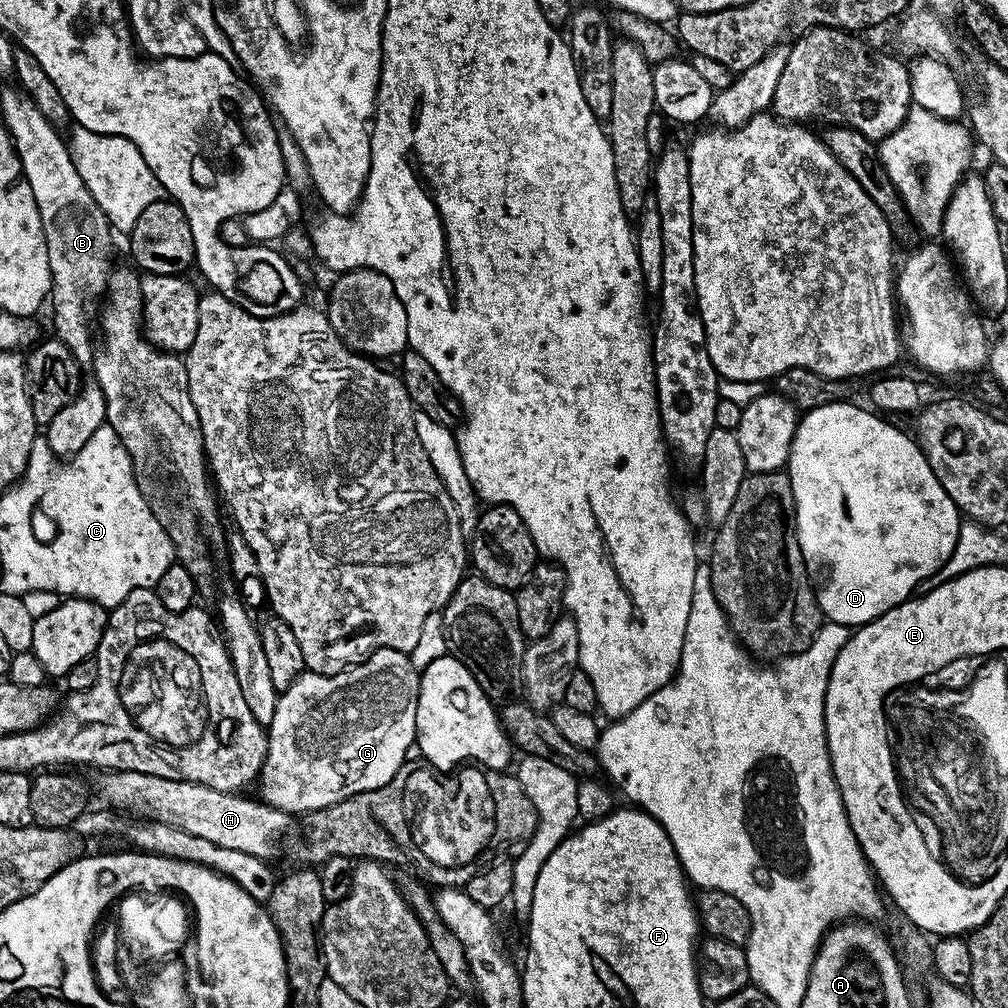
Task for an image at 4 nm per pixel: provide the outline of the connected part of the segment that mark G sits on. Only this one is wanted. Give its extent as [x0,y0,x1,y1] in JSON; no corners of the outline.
[258,648,420,814]

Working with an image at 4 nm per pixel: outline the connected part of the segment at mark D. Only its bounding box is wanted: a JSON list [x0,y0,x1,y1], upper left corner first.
[786,402,962,626]

